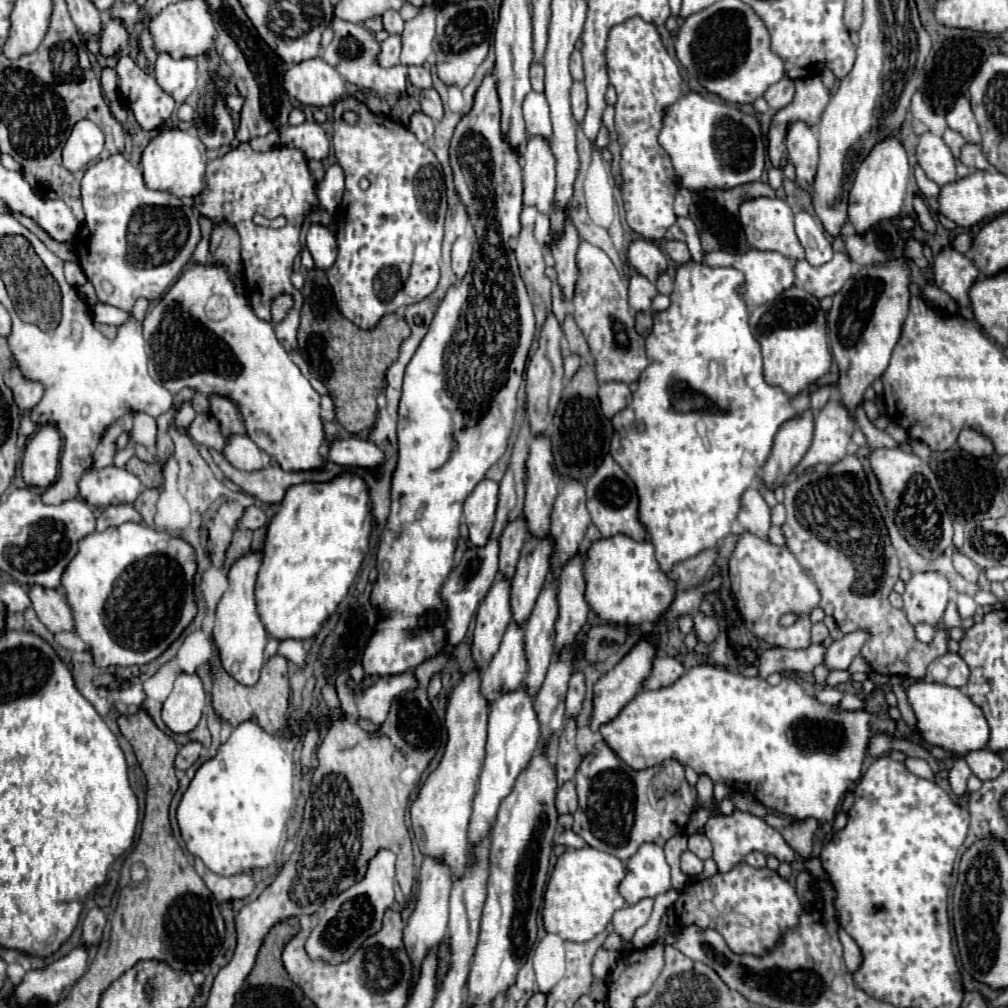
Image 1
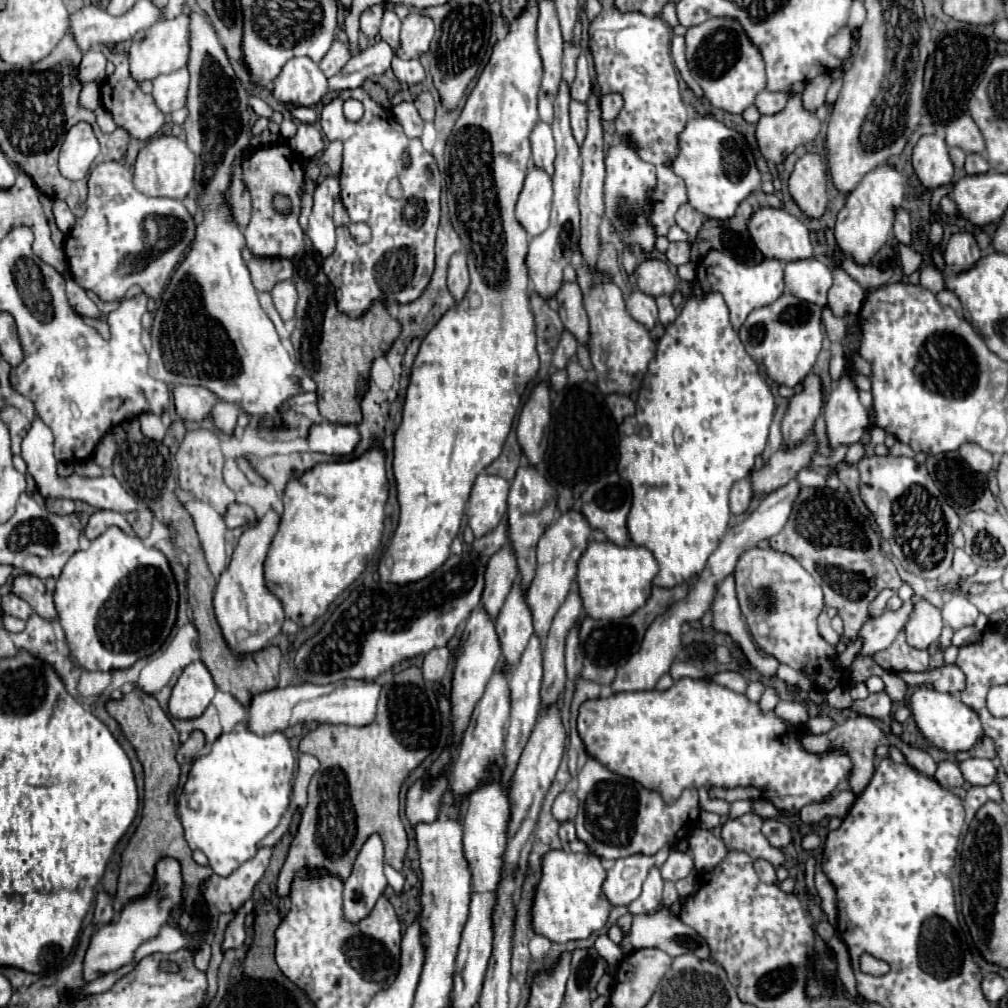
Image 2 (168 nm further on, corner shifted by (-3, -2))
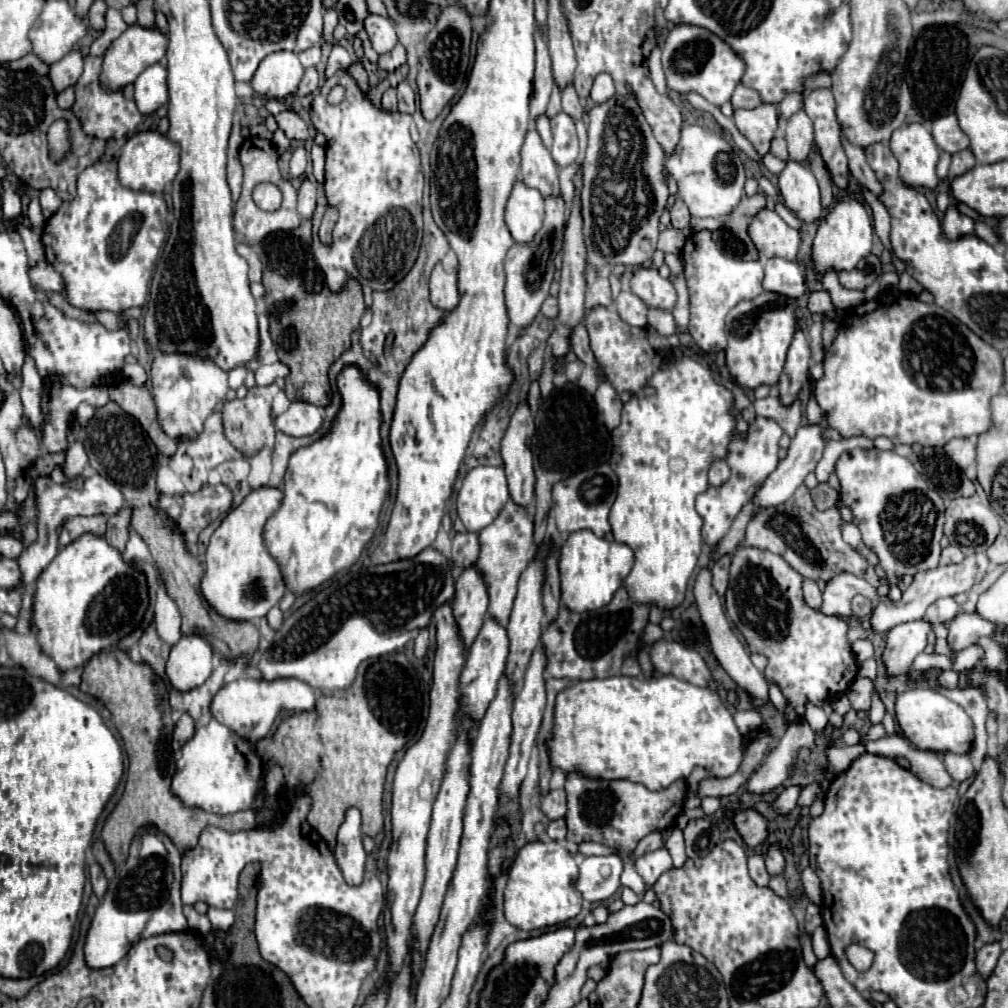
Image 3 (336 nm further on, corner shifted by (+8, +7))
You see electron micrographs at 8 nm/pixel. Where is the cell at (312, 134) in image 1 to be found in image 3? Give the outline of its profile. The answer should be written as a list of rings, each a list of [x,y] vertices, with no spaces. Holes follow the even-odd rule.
[[[282,112],[276,116],[276,122],[288,140],[306,140],[308,138],[308,126],[296,112]]]

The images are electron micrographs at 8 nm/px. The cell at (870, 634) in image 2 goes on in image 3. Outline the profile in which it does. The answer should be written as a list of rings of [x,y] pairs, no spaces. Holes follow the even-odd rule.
[[[972,554],[968,556],[964,562],[960,564],[950,564],[950,566],[938,566],[934,570],[926,570],[926,572],[918,572],[912,580],[910,586],[906,586],[904,594],[902,594],[902,600],[900,602],[892,602],[890,598],[884,598],[876,604],[874,612],[872,612],[872,618],[870,618],[870,624],[876,632],[888,632],[890,628],[902,624],[902,622],[908,622],[908,620],[920,620],[926,612],[926,608],[930,604],[934,604],[938,598],[944,598],[944,596],[956,596],[960,592],[966,592],[970,590],[974,584],[978,584],[984,574],[988,572],[988,558],[986,554]]]

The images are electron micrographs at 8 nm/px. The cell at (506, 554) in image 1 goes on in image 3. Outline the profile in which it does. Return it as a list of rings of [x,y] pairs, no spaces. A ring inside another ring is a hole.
[[[470,566],[460,574],[456,582],[456,596],[452,600],[452,614],[456,616],[458,632],[460,638],[464,640],[466,652],[484,624],[486,610],[488,610],[486,582],[482,574],[474,566]]]

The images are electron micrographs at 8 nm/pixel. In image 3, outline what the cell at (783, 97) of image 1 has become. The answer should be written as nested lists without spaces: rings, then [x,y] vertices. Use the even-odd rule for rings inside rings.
[[[738,84],[736,90],[734,90],[734,94],[732,94],[732,98],[730,98],[730,104],[734,108],[746,108],[746,110],[750,110],[750,108],[760,106],[762,100],[760,100],[758,92],[754,92],[752,88],[746,88],[746,86]]]

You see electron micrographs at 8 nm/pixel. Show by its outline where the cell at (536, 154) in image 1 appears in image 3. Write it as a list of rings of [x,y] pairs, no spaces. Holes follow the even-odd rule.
[[[516,182],[506,204],[506,226],[518,244],[530,244],[544,220],[544,200],[538,190]]]

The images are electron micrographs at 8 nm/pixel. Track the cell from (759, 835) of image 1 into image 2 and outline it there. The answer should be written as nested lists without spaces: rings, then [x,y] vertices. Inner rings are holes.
[[[747,813],[739,819],[725,821],[721,827],[721,839],[727,845],[727,851],[745,851],[753,859],[767,859],[771,865],[779,867],[785,863],[781,849],[775,849],[767,837],[761,833],[763,819]]]

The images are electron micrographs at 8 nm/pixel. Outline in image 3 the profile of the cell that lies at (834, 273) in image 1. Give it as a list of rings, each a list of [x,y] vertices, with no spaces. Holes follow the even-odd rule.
[[[770,258],[764,262],[762,288],[778,292],[790,298],[800,298],[806,290],[806,268],[800,262],[788,262],[782,258]]]

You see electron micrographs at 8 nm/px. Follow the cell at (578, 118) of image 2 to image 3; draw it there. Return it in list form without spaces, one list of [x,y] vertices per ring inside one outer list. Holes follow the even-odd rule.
[[[560,112],[550,122],[552,122],[552,134],[554,134],[554,144],[550,148],[550,154],[560,168],[566,168],[578,156],[578,136],[576,136],[574,120],[568,114]]]

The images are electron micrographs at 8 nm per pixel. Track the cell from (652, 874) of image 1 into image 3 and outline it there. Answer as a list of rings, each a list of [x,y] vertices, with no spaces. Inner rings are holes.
[[[612,854],[612,856],[588,856],[588,858],[580,860],[580,864],[578,864],[580,874],[578,874],[578,880],[576,880],[576,890],[588,902],[602,902],[602,900],[610,898],[612,894],[616,894],[616,890],[620,888],[622,868],[624,868],[624,862],[616,854]]]

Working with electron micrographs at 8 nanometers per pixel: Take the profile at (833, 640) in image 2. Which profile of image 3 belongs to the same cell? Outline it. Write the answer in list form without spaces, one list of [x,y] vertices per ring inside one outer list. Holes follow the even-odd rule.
[[[804,580],[804,584],[802,584],[802,588],[804,588],[804,598],[806,598],[806,602],[812,606],[812,608],[820,608],[822,606],[822,592],[820,592],[820,586],[814,582],[814,580]]]

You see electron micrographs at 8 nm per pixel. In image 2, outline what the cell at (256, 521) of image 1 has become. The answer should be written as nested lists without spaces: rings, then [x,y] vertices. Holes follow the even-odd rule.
[[[233,503],[233,505],[229,505],[229,513],[225,515],[225,523],[231,529],[245,527],[245,525],[255,525],[257,523],[257,515],[249,505]]]

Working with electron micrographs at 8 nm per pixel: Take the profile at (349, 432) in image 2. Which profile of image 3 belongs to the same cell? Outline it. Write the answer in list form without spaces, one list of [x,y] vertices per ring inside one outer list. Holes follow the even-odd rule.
[[[292,402],[284,414],[274,418],[274,426],[288,436],[308,436],[320,428],[322,418],[322,408],[308,402]]]

